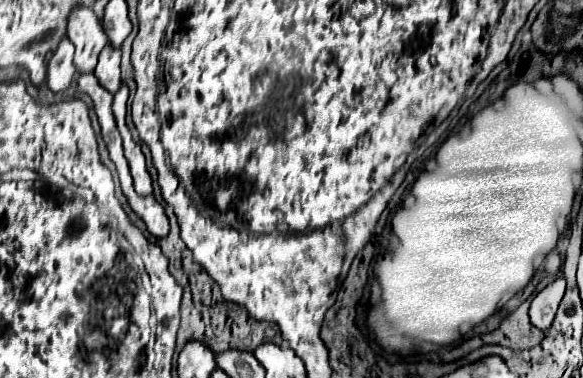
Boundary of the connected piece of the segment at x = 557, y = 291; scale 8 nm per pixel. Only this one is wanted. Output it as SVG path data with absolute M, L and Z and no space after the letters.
M557 277L551 285L547 285L543 291L537 293L537 297L533 299L531 303L531 309L529 309L529 317L531 317L531 323L539 329L549 329L553 319L555 319L555 313L557 313L557 307L563 299L563 293L565 293L565 279L563 277Z

